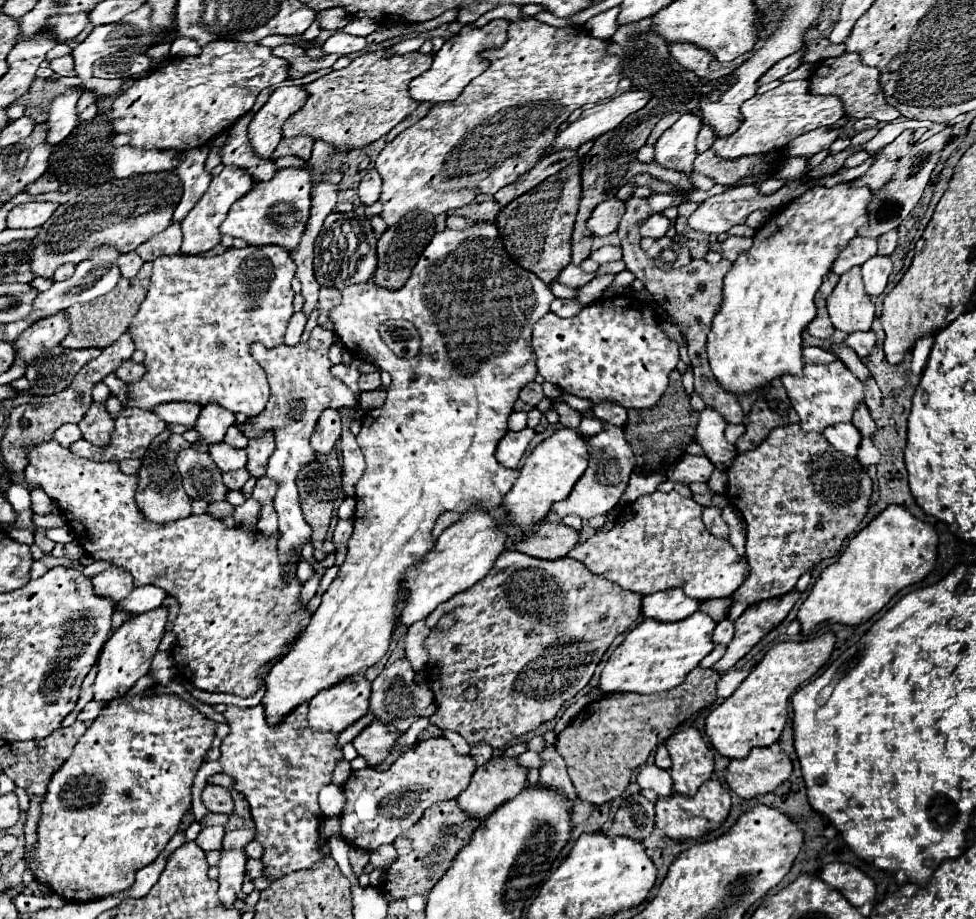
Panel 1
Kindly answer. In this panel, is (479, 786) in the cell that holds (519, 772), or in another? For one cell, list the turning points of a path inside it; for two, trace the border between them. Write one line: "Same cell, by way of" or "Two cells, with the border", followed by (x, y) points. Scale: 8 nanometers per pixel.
Same cell, by way of (499, 780)

